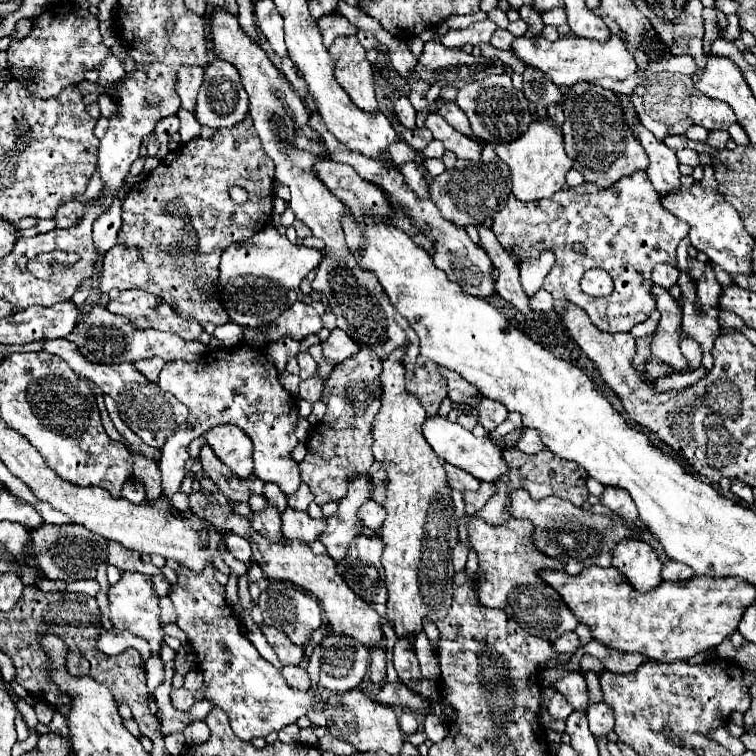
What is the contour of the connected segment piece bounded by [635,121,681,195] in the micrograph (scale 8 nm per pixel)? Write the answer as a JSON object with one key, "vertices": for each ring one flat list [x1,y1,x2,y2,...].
{"vertices":[[635,121,635,137,639,139,639,143,643,145,645,153,649,155,649,167,647,167,647,175,653,183,653,187,657,189,657,193,671,193,673,189,677,189,677,185,681,185,679,177,679,161,673,149,669,149,665,143,661,143,649,129,645,129,641,125,641,121]]}

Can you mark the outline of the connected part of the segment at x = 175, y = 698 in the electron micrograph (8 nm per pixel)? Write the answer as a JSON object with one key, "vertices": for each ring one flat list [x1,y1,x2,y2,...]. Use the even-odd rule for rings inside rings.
{"vertices":[[173,689,171,691,171,703,177,711,187,711,195,701,201,701,201,689,197,693,189,693,187,689]]}

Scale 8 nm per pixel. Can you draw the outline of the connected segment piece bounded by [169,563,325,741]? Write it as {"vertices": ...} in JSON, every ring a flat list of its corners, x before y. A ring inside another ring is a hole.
{"vertices":[[207,563,203,571,191,571,181,565,177,583,169,589,169,599,177,611,177,627,187,633,195,663,203,673,203,697,227,713,233,733,245,741,267,737,271,731,281,731,311,709,321,711,325,705,319,693,291,689,279,669,257,653,247,639,241,621,225,603,225,587,215,581,215,571,213,563]]}

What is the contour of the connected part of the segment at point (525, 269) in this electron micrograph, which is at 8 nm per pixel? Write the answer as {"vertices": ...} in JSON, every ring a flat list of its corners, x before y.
{"vertices":[[541,253,541,257,537,261,521,263,521,267,519,267,519,271,521,271,521,287,523,287,523,293,527,297,533,297,541,289,543,279,553,269,553,265,555,265,553,253]]}

